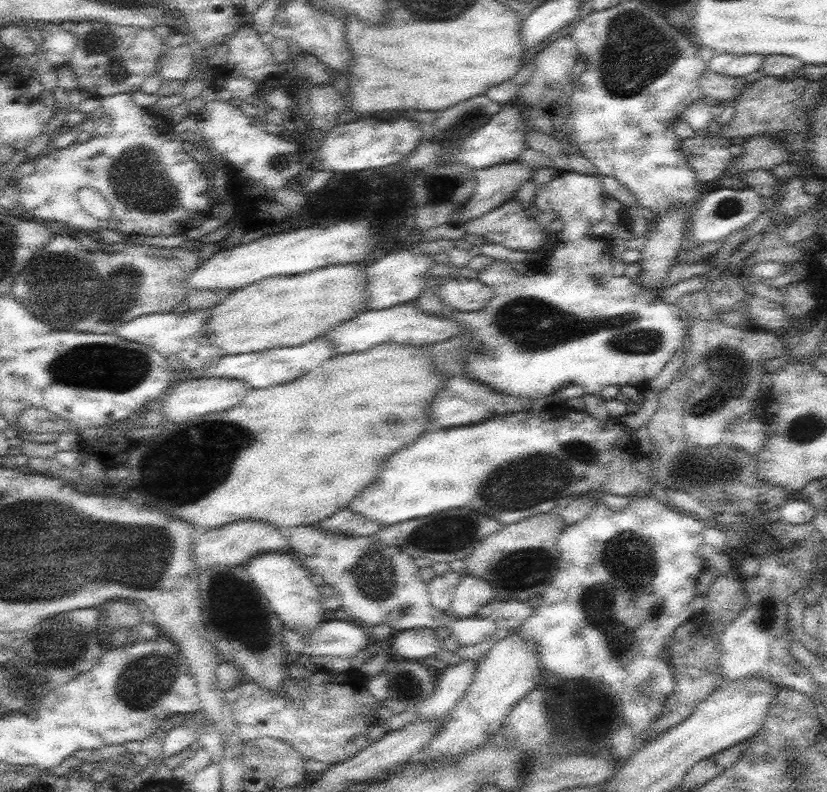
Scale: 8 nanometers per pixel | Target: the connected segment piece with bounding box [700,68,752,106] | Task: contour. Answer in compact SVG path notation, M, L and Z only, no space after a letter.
M710 68L704 71L700 79L705 96L717 98L722 106L733 103L750 83L752 78L729 77Z

